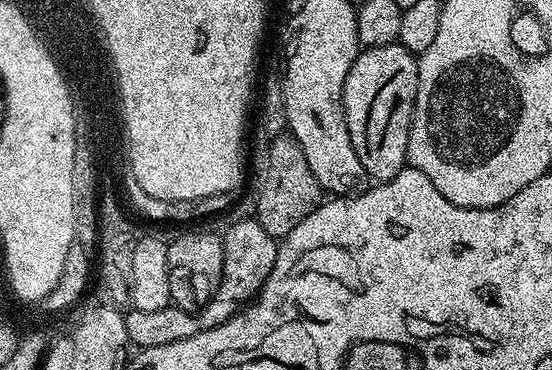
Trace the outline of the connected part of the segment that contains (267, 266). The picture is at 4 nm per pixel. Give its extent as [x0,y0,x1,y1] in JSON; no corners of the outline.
[125,217,279,349]

